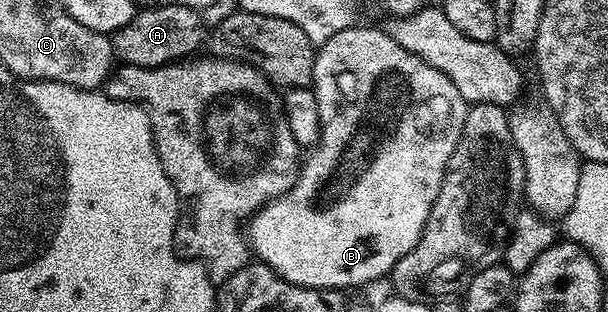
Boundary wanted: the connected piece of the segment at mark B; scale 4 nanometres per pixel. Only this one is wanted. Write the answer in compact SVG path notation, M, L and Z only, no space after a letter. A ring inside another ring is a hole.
M358 26L342 30L318 47L310 89L315 91L315 103L319 113L319 140L308 153L312 154L302 159L295 187L260 208L245 226L250 253L254 257L256 254L259 257L256 259L269 267L278 278L284 278L289 284L303 286L307 290L335 292L331 290L347 290L350 286L367 286L378 278L386 279L397 262L419 243L433 204L441 192L449 160L461 140L465 116L469 109L468 103L464 102L455 85L444 74L409 53L390 33L382 34L381 31L370 30L367 26Z

